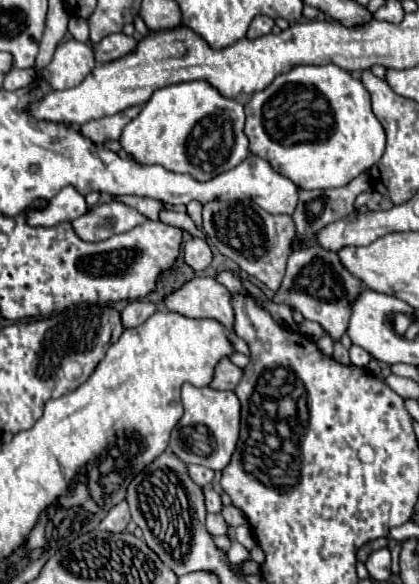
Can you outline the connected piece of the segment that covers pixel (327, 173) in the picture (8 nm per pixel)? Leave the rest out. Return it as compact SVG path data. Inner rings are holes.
M300 65L300 67L294 67L290 73L284 73L284 75L278 75L270 87L266 87L264 91L258 91L252 95L252 99L246 103L246 127L244 127L244 133L250 141L250 153L268 161L270 167L288 177L294 185L298 185L298 189L330 189L330 187L342 187L346 183L350 183L352 179L356 179L360 173L368 171L372 165L376 165L384 153L384 145L386 145L386 135L384 135L384 129L380 125L380 121L374 117L372 109L370 109L370 95L368 91L364 89L362 81L358 79L352 79L348 71L336 67L336 65Z

